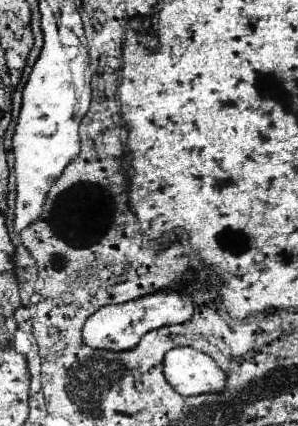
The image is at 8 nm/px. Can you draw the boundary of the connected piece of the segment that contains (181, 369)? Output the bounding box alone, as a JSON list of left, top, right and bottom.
[164,348,226,396]

